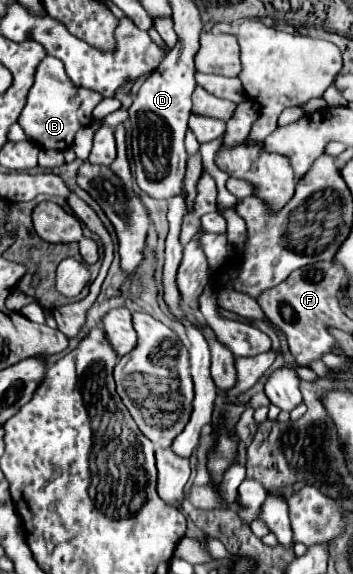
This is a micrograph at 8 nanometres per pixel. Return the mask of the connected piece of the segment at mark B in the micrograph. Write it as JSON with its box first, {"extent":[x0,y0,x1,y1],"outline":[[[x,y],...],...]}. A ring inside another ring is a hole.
{"extent":[19,56,101,150],"outline":[[[47,56],[35,74],[35,84],[29,90],[27,104],[19,116],[21,128],[27,132],[27,136],[45,150],[67,150],[73,144],[73,138],[79,128],[85,128],[93,122],[93,108],[101,102],[101,94],[95,90],[85,90],[79,86],[73,86],[69,82],[69,76],[65,74],[63,62]]]}

